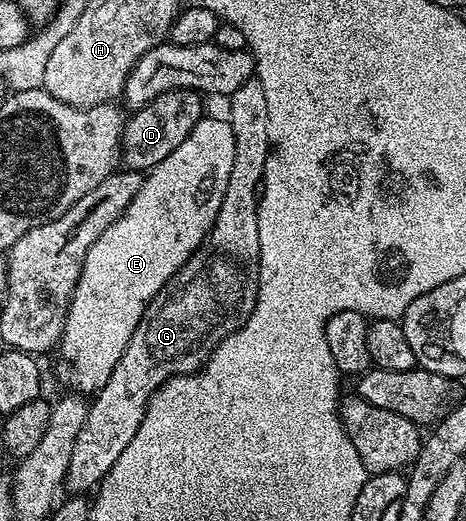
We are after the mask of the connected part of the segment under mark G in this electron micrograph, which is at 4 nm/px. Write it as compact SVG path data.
M257 77L244 81L244 85L240 85L240 89L236 89L228 96L228 103L230 103L228 122L236 141L236 157L232 161L232 177L228 177L228 189L224 189L224 201L220 201L220 213L216 213L216 221L212 225L212 229L206 234L205 241L198 246L192 258L162 286L160 293L156 293L156 297L144 309L144 317L140 317L140 325L136 325L136 329L132 333L132 341L128 341L128 349L124 349L124 357L120 357L120 361L116 361L116 369L112 369L106 384L89 400L84 429L80 429L80 437L76 437L76 445L72 448L72 455L68 457L68 469L64 478L65 490L70 490L67 492L71 496L82 497L93 492L108 473L108 469L112 469L112 465L116 465L116 457L120 457L120 453L124 453L124 449L128 449L128 441L132 441L132 437L136 437L136 429L140 429L140 421L144 421L146 402L151 399L154 392L159 391L162 384L167 379L173 379L175 375L192 375L201 371L206 365L207 356L218 346L218 342L221 339L227 339L233 331L238 330L254 308L254 302L258 296L258 196L262 186L262 174L266 168L266 159L270 156L268 105L264 102L264 89Z

